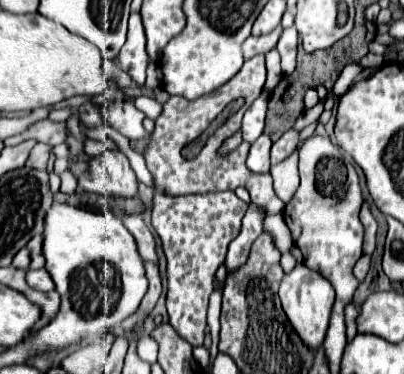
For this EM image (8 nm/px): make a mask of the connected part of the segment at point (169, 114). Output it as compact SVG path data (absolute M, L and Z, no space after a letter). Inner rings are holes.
M257 54L249 60L245 60L241 72L237 72L235 78L231 78L225 86L221 86L221 90L213 90L213 94L205 94L205 96L201 96L193 102L189 102L185 98L169 96L169 100L163 104L161 114L155 120L155 130L151 132L151 138L143 148L143 158L147 162L147 168L155 176L157 188L161 192L171 194L171 196L183 196L183 194L235 190L239 186L245 186L247 192L251 194L251 202L257 204L257 206L263 206L267 214L281 214L283 212L285 204L273 192L271 174L255 174L255 172L245 168L245 158L247 158L249 146L251 146L249 142L243 140L237 150L233 150L229 154L219 154L219 148L223 146L223 142L233 136L233 134L229 134L229 122L219 126L209 136L209 140L205 142L205 146L201 148L201 152L195 158L183 158L183 154L181 154L183 146L187 146L189 142L199 138L231 100L245 98L245 104L249 104L249 100L253 102L259 96L259 92L265 84L265 74L267 74L265 56ZM191 162L209 162L209 166L197 166L197 164L191 164ZM213 162L217 162L217 166L213 166Z

